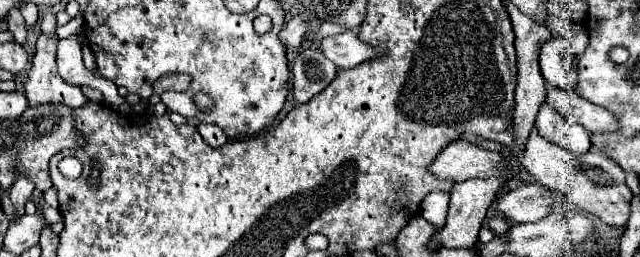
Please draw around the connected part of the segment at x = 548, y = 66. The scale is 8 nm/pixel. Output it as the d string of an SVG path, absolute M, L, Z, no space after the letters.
M582 33L582 39L558 37L558 39L550 39L548 43L544 43L540 49L540 71L542 71L542 77L546 79L546 83L574 91L576 89L576 61L582 57L586 47L588 47L586 33Z

